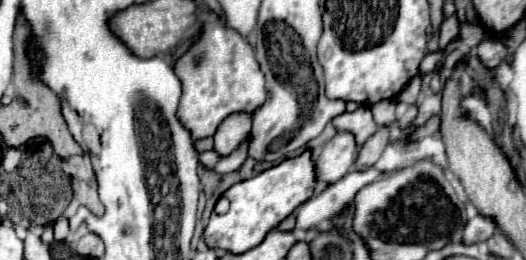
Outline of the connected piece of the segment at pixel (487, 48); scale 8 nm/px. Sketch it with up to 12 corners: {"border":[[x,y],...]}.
{"border":[[483,38],[477,56],[489,72],[495,72],[507,58],[501,40]]}

